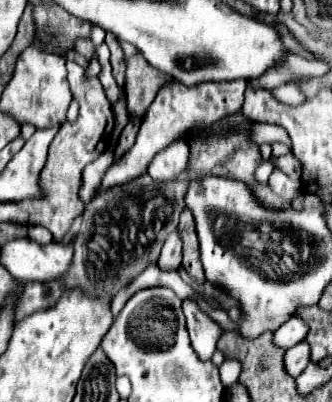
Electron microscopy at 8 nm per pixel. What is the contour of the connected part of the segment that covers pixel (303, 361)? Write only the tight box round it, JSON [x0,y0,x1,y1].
[285,341,311,377]

